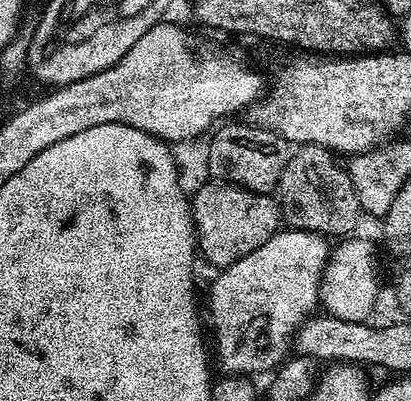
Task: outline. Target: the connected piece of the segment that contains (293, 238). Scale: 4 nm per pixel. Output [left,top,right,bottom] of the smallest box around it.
[209,228,331,374]

